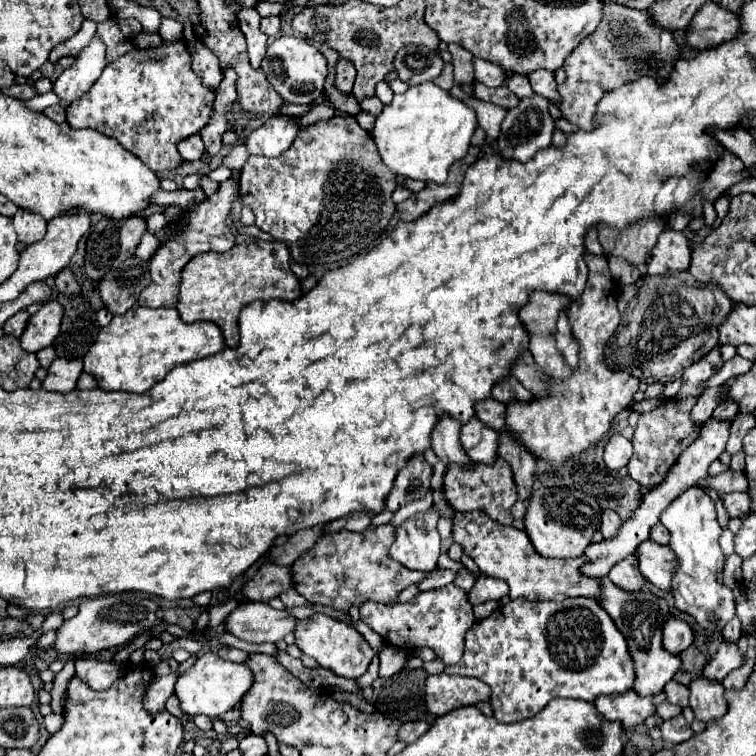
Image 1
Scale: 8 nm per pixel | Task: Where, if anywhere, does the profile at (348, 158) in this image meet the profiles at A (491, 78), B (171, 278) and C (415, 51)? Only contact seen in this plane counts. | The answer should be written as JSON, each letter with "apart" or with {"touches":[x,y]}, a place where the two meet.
{"A":"apart","B":{"touches":[238,188]},"C":"apart"}

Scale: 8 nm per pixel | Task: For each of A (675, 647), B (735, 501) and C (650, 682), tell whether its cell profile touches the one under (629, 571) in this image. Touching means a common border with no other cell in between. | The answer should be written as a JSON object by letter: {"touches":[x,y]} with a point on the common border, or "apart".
{"A":"apart","B":"apart","C":{"touches":[621,587]}}

